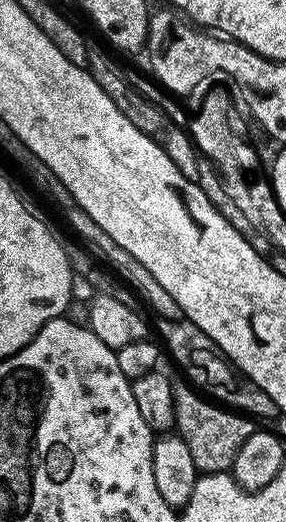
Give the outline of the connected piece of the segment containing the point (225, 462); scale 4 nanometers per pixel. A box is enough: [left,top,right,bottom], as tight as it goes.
[173,382,255,473]

